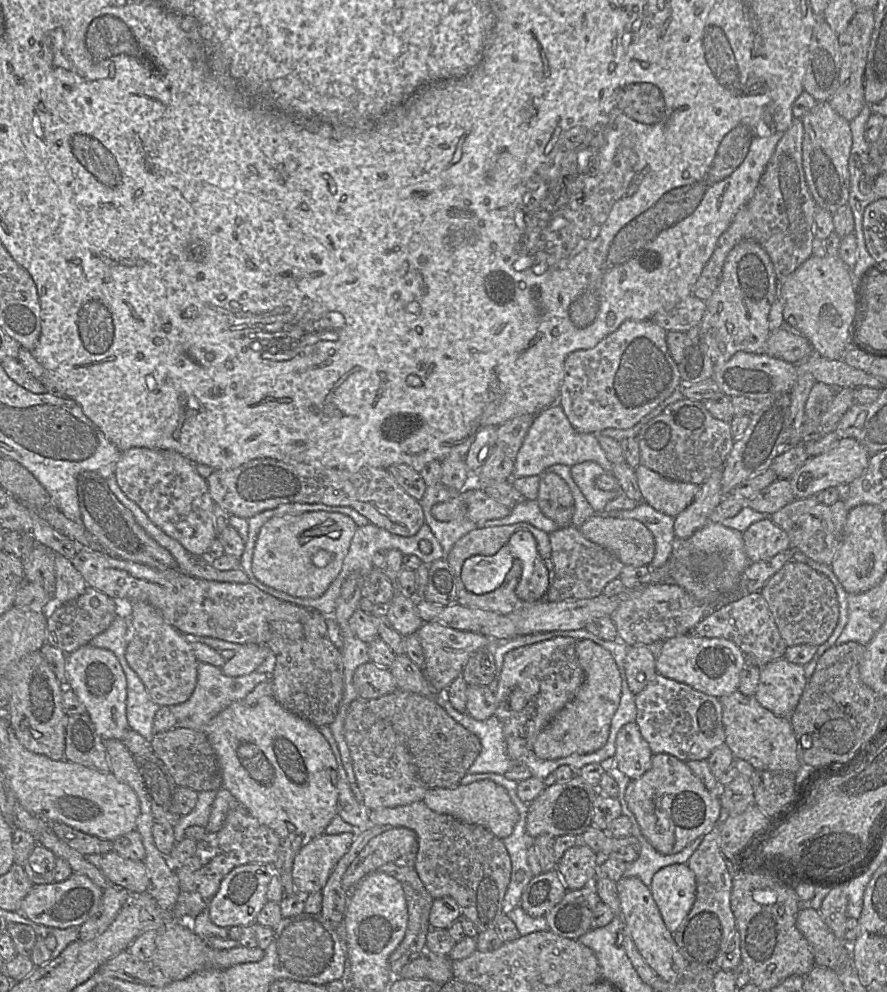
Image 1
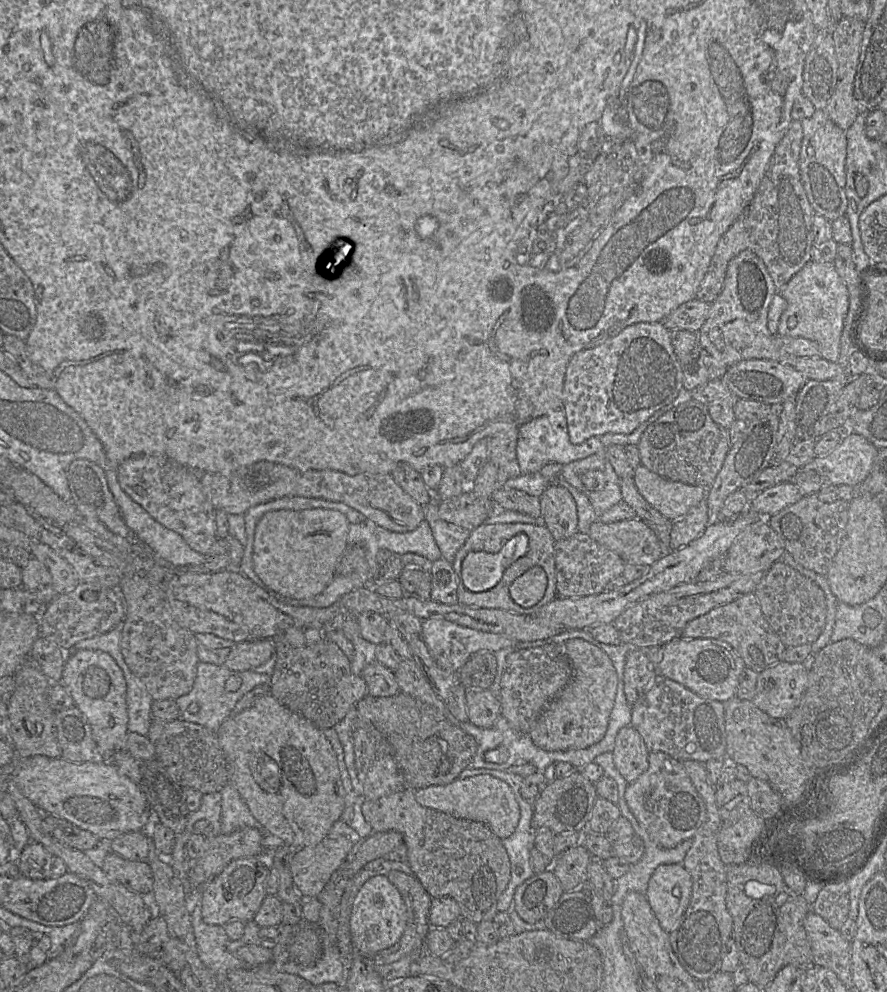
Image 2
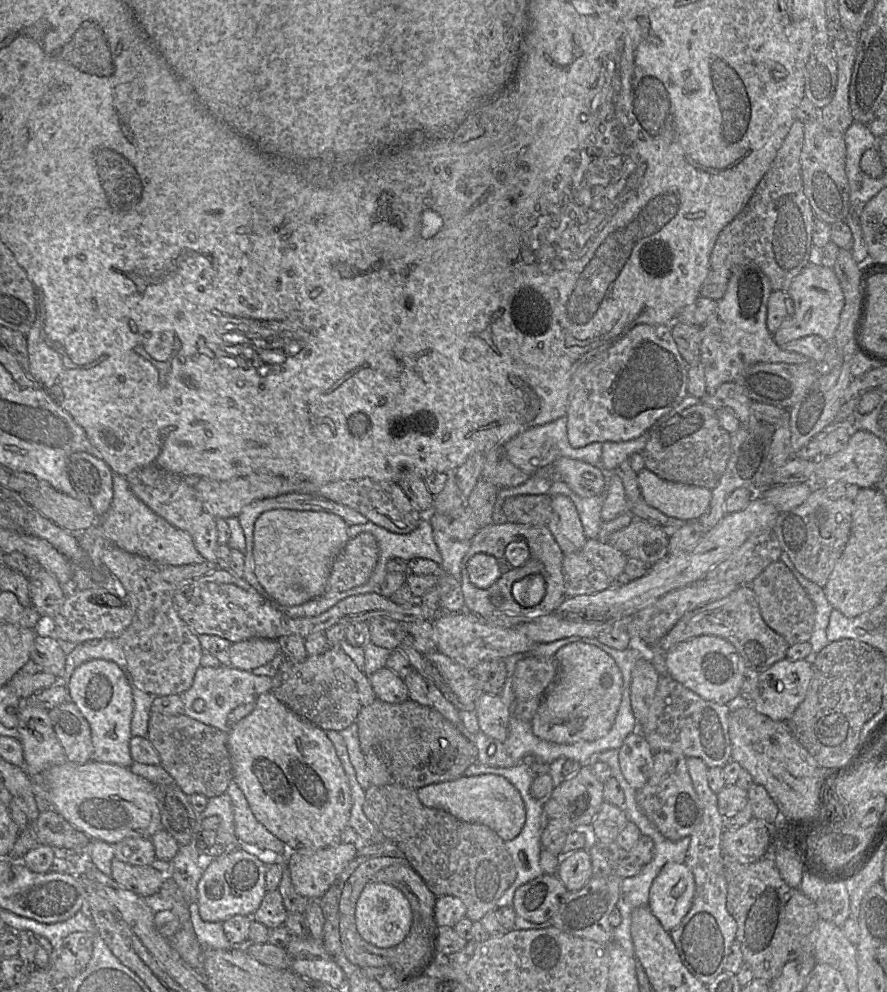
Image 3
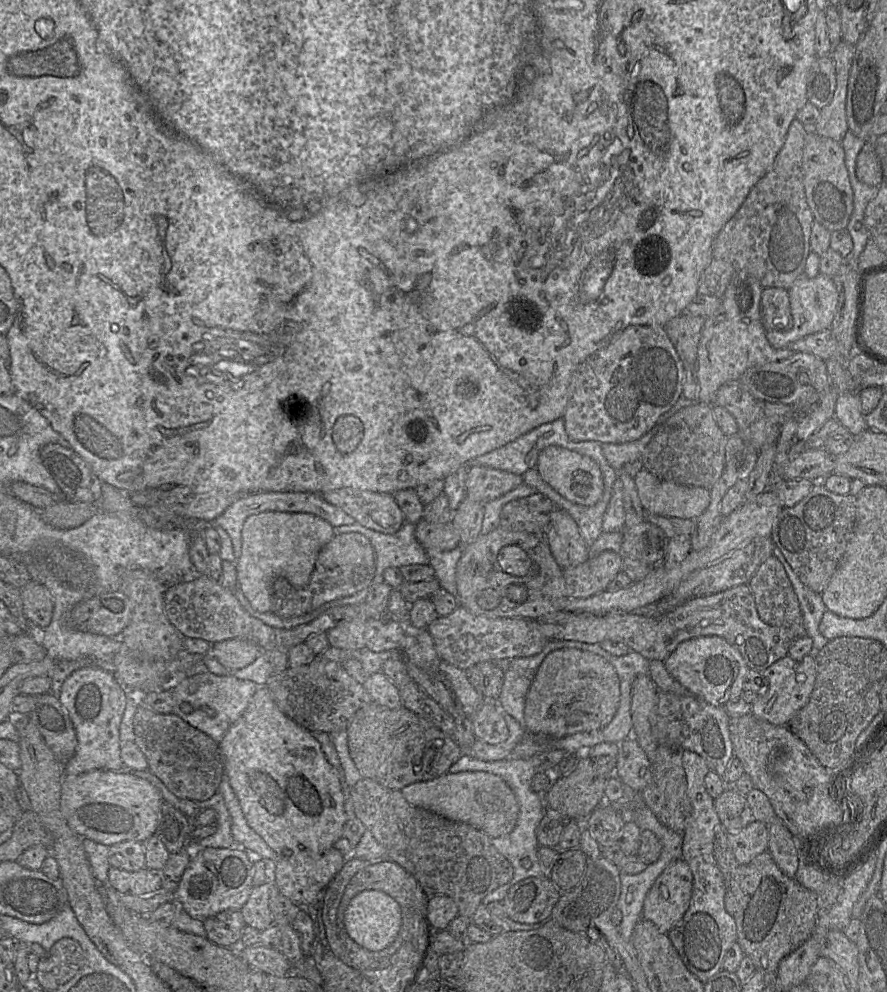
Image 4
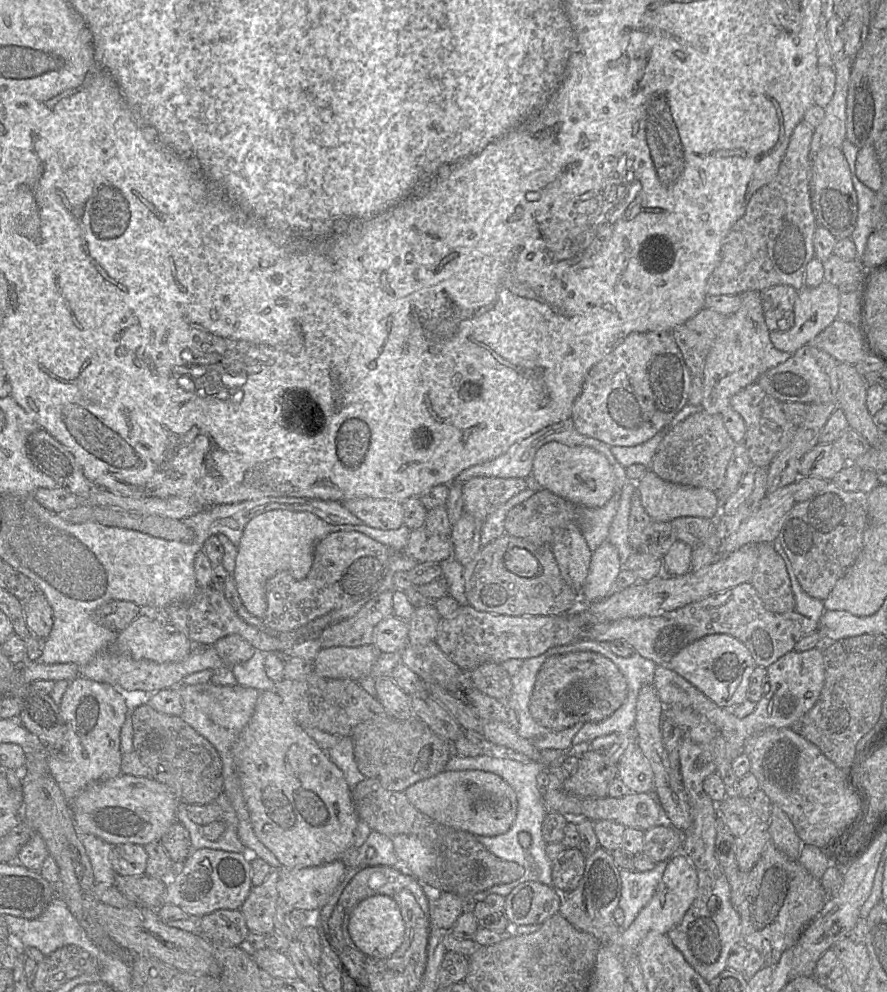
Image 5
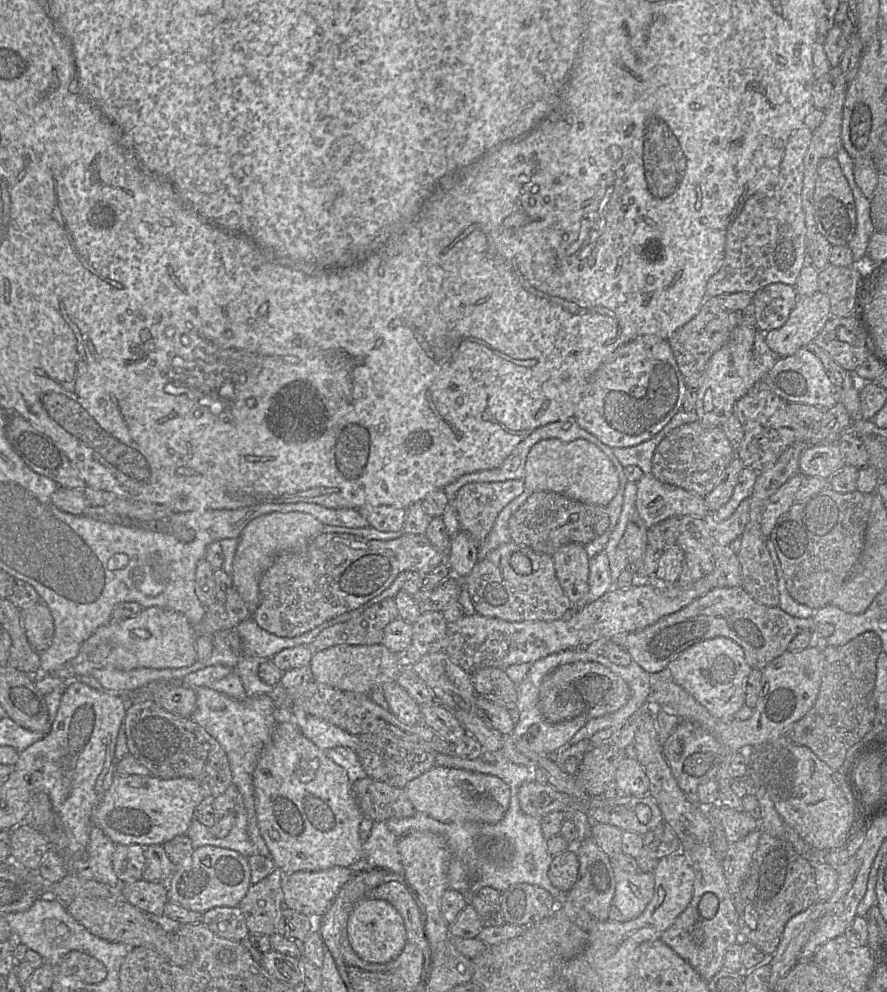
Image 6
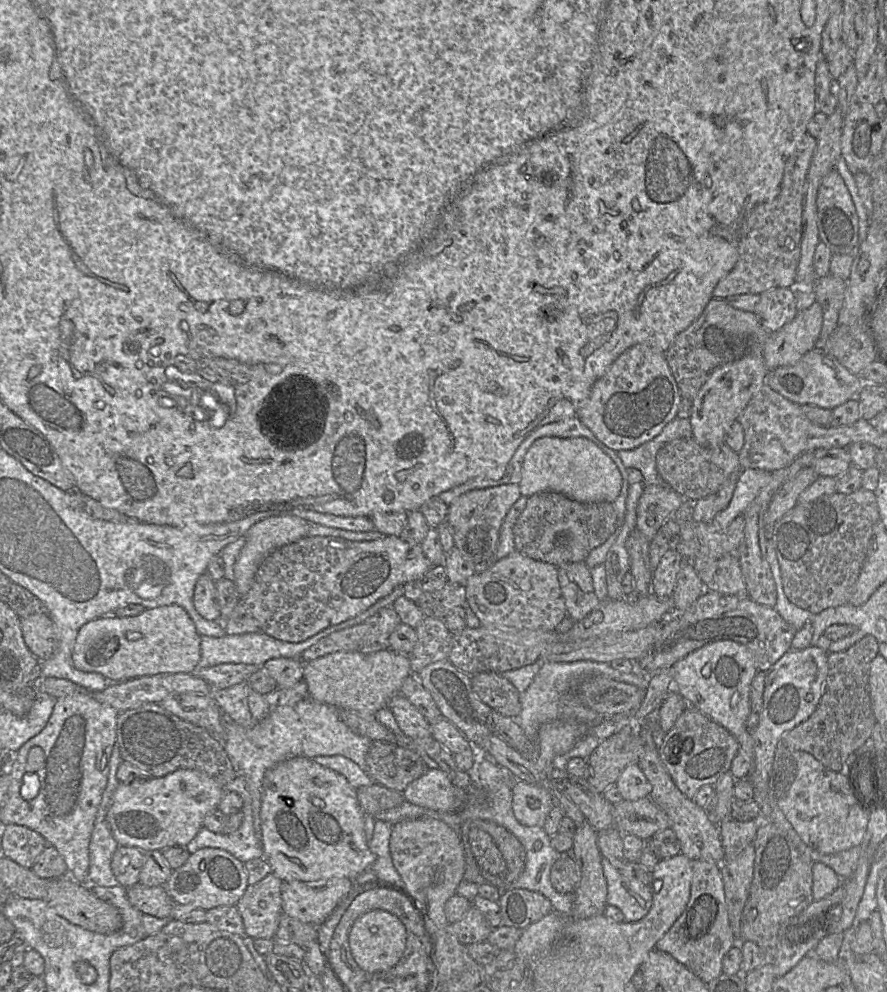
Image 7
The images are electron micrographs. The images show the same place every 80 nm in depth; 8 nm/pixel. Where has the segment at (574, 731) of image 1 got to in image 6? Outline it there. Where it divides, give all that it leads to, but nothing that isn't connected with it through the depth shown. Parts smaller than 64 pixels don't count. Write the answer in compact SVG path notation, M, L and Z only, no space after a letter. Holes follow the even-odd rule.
M580 661L559 666L544 678L539 690L538 707L546 721L559 723L578 716L594 719L614 713L630 697L629 685L609 668L597 662Z

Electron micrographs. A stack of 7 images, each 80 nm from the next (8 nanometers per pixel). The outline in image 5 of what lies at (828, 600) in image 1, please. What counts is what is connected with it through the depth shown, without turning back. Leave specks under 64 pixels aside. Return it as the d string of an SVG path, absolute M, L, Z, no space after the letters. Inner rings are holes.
M771 543L760 544L758 549L759 557L750 584L768 611L795 611L796 603L783 560Z

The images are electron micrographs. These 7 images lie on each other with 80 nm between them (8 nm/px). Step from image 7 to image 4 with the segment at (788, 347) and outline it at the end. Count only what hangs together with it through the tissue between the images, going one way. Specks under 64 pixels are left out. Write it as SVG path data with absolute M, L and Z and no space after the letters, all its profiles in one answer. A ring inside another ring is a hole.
M819 273L814 278L801 274L788 289L793 327L788 331L767 331L769 343L776 349L787 348L789 344L814 333L831 328L834 320L839 294L832 277Z

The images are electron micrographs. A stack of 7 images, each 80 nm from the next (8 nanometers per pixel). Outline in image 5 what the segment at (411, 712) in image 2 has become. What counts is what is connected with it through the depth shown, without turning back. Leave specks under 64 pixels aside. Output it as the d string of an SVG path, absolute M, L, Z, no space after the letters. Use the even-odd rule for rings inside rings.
M392 717L372 718L360 723L352 733L354 756L360 772L366 778L377 779L388 790L406 791L416 782L431 778L446 770L446 764L455 754L454 744L436 734L417 717L398 720Z

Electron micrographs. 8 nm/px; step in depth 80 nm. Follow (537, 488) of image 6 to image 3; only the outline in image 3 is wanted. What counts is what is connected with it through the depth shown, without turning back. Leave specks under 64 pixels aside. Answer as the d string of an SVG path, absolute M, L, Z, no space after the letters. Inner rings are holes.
M560 457L552 463L557 478L564 482L575 494L583 498L600 495L605 486L603 470L580 460Z

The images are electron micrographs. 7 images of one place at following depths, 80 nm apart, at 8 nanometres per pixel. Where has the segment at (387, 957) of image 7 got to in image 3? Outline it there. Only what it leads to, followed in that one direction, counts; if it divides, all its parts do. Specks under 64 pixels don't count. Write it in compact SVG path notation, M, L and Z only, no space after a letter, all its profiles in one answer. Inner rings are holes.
M368 882L363 888L355 907L355 924L363 940L379 948L394 947L407 936L412 911L405 895L396 887L382 882Z

